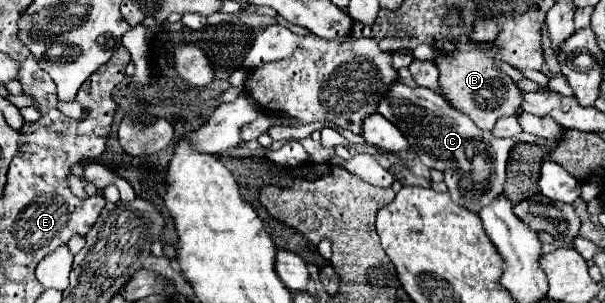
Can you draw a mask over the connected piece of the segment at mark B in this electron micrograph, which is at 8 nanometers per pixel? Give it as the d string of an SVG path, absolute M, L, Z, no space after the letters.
M479 46L467 52L447 52L437 56L439 66L439 82L443 86L443 98L449 100L449 104L469 116L481 130L491 130L495 122L503 116L513 116L519 112L523 102L523 92L515 86L515 82L497 68L497 54L495 46Z

